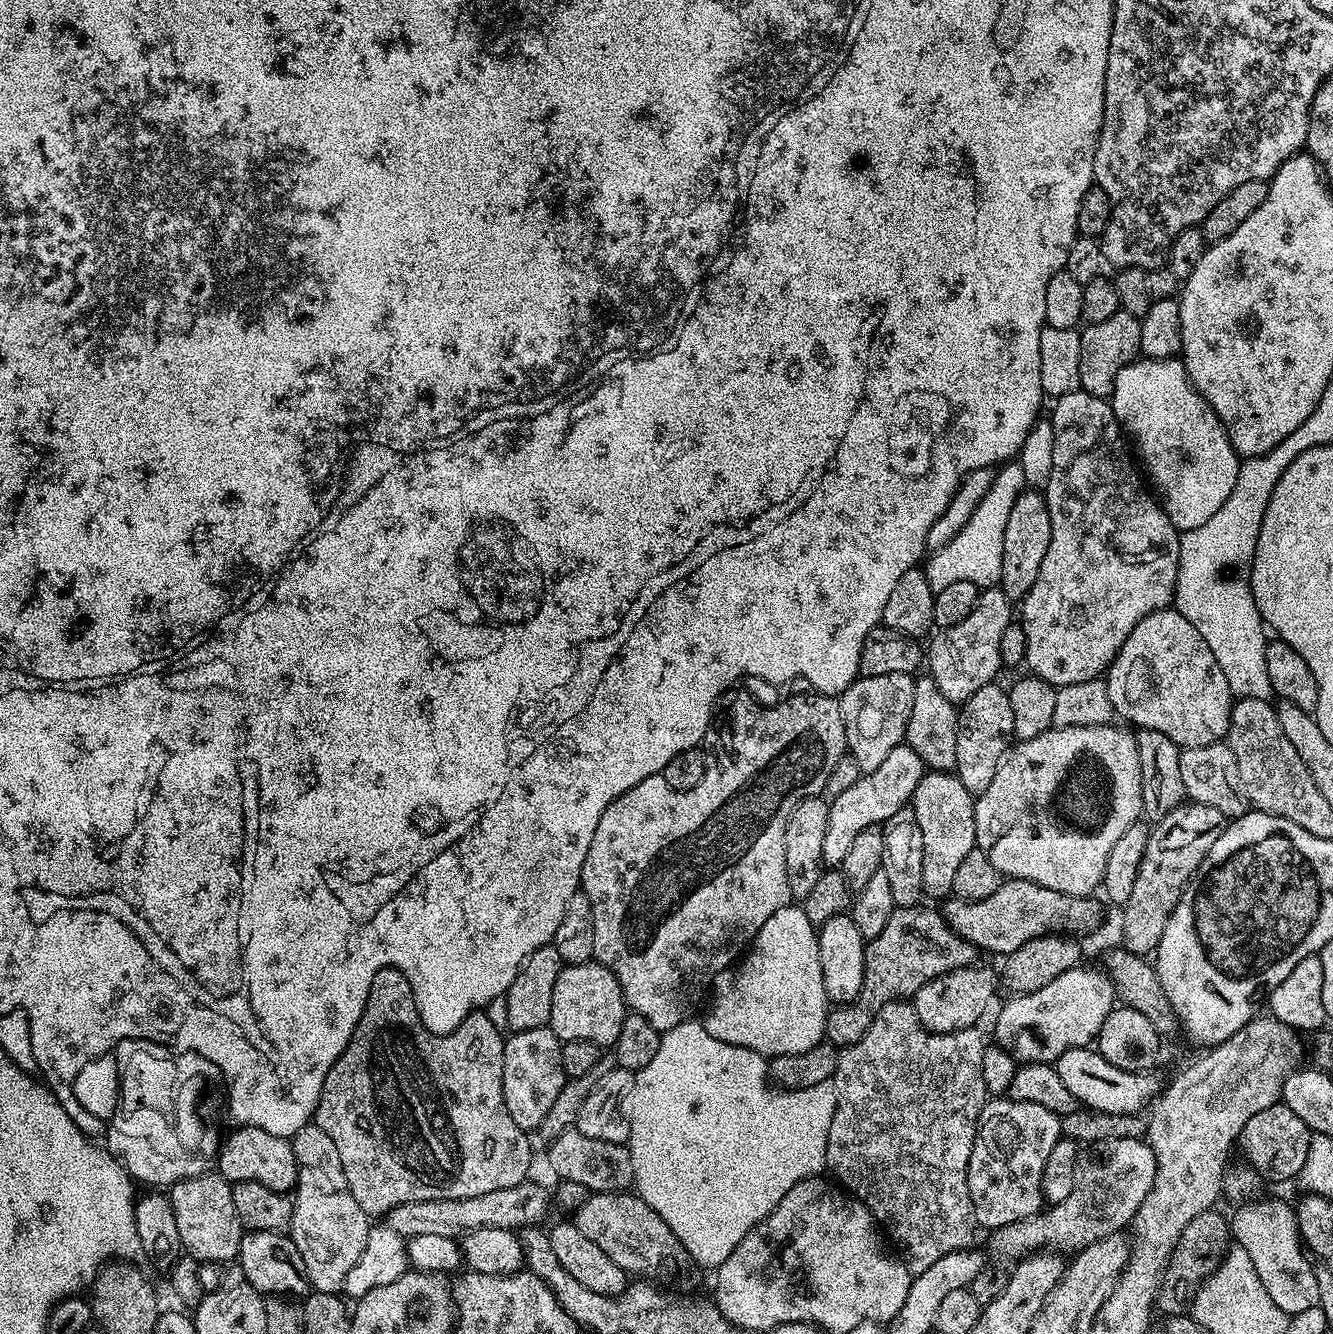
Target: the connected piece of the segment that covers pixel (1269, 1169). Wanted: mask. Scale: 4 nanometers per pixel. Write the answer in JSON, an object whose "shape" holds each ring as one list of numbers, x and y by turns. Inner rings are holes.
{"shape":[[1277,1102,1266,1110,1254,1114,1250,1122,1246,1122,1244,1129,1240,1131,1238,1148,1244,1151,1243,1159,1248,1167,1253,1168,1265,1181,1291,1180,1295,1181,1300,1171,1307,1162,1307,1152,1310,1150,1313,1138,1312,1129,1294,1114,1282,1102]]}

